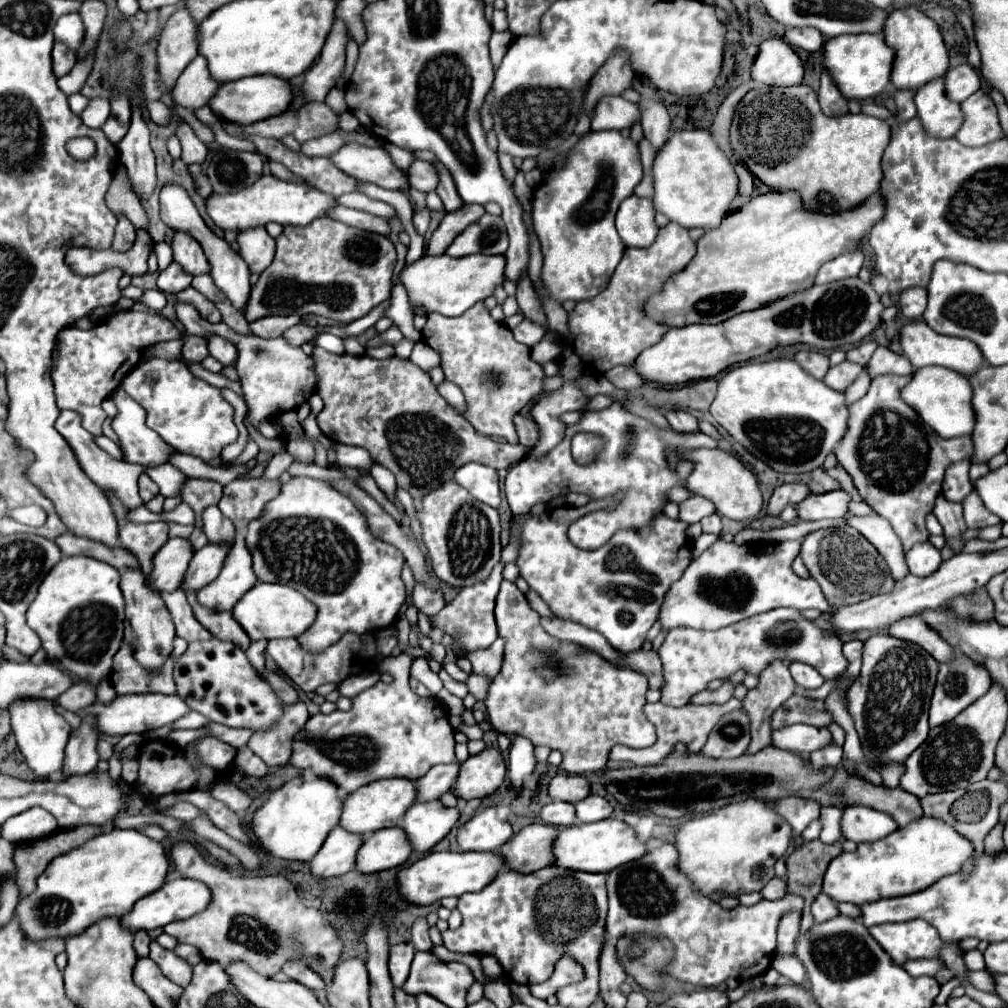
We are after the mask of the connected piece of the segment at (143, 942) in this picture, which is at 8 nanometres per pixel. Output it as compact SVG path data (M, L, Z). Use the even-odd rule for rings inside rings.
M147 931L135 933L135 951L139 957L149 957L149 943L151 943L151 939L149 939Z

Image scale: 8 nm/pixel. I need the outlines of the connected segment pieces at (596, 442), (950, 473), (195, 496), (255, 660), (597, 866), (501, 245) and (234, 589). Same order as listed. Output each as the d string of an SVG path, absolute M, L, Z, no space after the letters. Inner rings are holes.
M577 433L573 437L573 457L579 463L587 463L591 459L591 455L595 455L601 449L603 441L597 435L591 433Z
M969 459L953 463L951 467L947 467L945 479L943 479L943 495L949 501L961 503L965 499L965 495L973 489L973 485L969 481L969 467L971 467Z
M187 479L187 483L183 485L183 491L181 491L181 499L183 499L183 503L191 505L191 509L195 511L195 527L199 527L199 529L203 527L201 513L205 511L205 507L219 503L221 491L223 491L223 487L219 483L203 481L203 479Z
M265 639L251 641L251 645L249 645L247 651L245 651L249 663L251 663L261 675L265 675L265 645L267 645Z
M603 819L599 823L581 823L571 827L561 827L553 843L553 863L555 867L587 871L587 873L607 873L631 859L645 855L647 845L637 841L633 829L619 819Z
M485 213L479 221L471 223L445 251L451 257L465 257L473 253L497 255L505 253L509 247L507 231L503 219L491 213Z
M237 533L235 545L231 547L231 555L227 555L221 573L197 593L197 599L211 611L231 611L255 583L257 577L251 567L251 553L245 547L245 537Z

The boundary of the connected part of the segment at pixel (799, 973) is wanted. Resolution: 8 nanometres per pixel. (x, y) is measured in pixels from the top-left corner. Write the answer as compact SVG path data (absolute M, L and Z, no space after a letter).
M775 954L771 968L795 984L805 985L808 982L806 979L806 971L802 963L794 955Z

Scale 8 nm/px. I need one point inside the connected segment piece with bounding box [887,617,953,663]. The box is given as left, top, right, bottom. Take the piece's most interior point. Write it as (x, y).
(913, 629)

